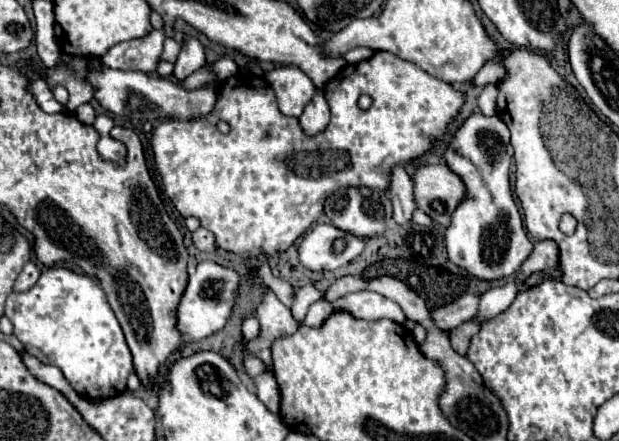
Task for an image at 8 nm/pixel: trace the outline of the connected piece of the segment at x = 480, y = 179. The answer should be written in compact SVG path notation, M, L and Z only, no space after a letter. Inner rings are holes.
M474 113L466 119L444 155L450 169L466 181L466 201L458 205L446 229L448 259L484 281L496 281L516 273L532 249L532 241L524 231L522 217L508 185L512 155L514 149L506 123L498 115L486 117L482 113ZM466 159L474 165L466 165Z

